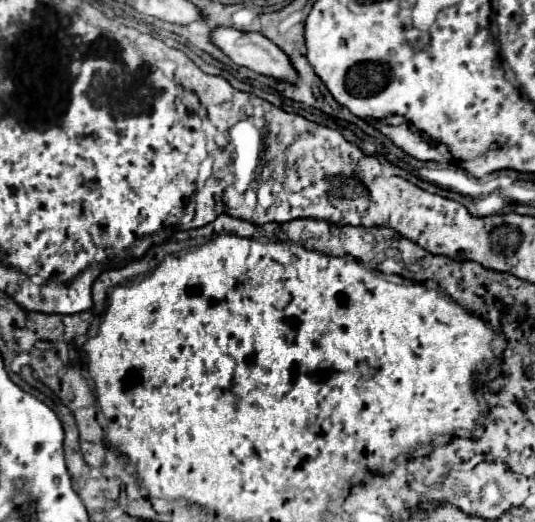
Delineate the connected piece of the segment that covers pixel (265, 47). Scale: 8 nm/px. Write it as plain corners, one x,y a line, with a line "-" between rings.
217,26
209,32
209,38
225,56
229,56
239,66
251,68
277,80
295,82
297,78
297,72
293,70
289,58
263,34

